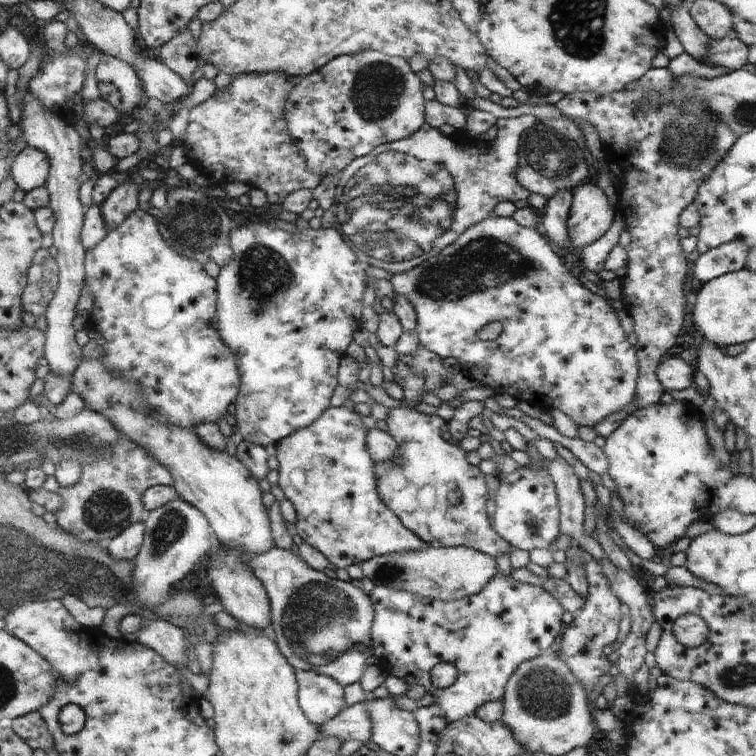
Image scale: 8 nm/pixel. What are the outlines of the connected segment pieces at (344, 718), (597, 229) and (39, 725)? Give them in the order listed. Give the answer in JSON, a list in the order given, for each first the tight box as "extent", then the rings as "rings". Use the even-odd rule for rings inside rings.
[{"extent":[321,703,372,743],"rings":[[[358,703],[345,708],[339,716],[325,724],[321,724],[321,738],[335,736],[339,740],[357,740],[362,743],[372,741],[372,715],[364,703]]]},{"extent":[568,182,616,248],"rings":[[[593,182],[581,184],[573,190],[574,202],[568,228],[576,248],[593,245],[613,228],[616,206],[611,206],[607,194]]]},{"extent":[11,712,55,750],"rings":[[[29,712],[12,720],[11,730],[15,730],[34,750],[55,748],[55,738],[47,728],[39,712]]]}]

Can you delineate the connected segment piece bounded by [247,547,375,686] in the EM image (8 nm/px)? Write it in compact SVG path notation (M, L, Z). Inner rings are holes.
M275 547L267 553L259 555L247 562L247 566L255 572L257 578L264 583L265 590L268 592L269 599L272 603L272 628L277 637L276 644L280 647L281 653L289 660L289 663L295 670L309 670L317 674L325 674L335 678L342 686L360 683L367 667L367 658L374 653L371 642L363 644L357 638L369 640L369 634L365 628L359 632L361 626L365 624L373 625L375 620L375 608L369 594L362 588L355 588L351 582L331 579L325 572L319 572L311 568L296 550L283 550Z

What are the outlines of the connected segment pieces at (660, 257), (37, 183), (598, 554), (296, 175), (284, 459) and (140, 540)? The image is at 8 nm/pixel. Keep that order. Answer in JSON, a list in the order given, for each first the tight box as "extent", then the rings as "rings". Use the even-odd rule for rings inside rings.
[{"extent":[556,68,737,439],"rings":[[[667,68],[649,70],[644,78],[638,81],[637,86],[627,91],[617,91],[609,95],[597,94],[597,92],[573,93],[564,95],[556,108],[569,119],[583,120],[597,130],[604,156],[609,163],[615,163],[622,171],[622,177],[616,185],[618,194],[618,206],[623,208],[623,215],[627,217],[624,228],[630,234],[632,241],[628,248],[629,265],[620,275],[622,282],[622,303],[626,312],[634,320],[634,332],[637,334],[638,344],[637,358],[640,360],[640,381],[637,388],[637,402],[629,406],[627,410],[621,410],[619,414],[605,418],[595,426],[594,431],[598,437],[605,439],[625,421],[629,414],[638,409],[651,407],[659,402],[664,388],[655,378],[655,366],[661,360],[661,356],[675,346],[677,334],[681,332],[683,316],[685,316],[685,300],[683,300],[683,280],[687,276],[687,262],[683,252],[679,250],[677,240],[677,214],[681,214],[689,205],[696,200],[698,188],[712,176],[717,164],[725,158],[729,148],[733,146],[737,136],[715,116],[711,116],[705,106],[676,99],[665,90],[669,90],[672,82],[675,82]],[[657,94],[663,94],[661,100],[655,104]]]},{"extent":[11,145,52,193],"rings":[[[28,145],[15,158],[11,175],[18,188],[29,193],[37,188],[46,187],[50,178],[52,163],[43,150]]]},{"extent":[548,458,606,560],"rings":[[[563,458],[549,461],[548,468],[553,482],[556,483],[560,499],[561,531],[571,537],[583,550],[587,550],[595,560],[605,558],[606,554],[596,538],[587,536],[585,530],[585,496],[581,492],[581,478],[575,468]]]},{"extent":[181,72,322,205],"rings":[[[285,72],[241,74],[234,78],[227,90],[217,90],[213,97],[191,110],[187,134],[181,144],[187,162],[213,186],[222,187],[224,184],[237,181],[248,184],[251,188],[265,190],[270,205],[282,204],[293,192],[302,189],[312,191],[322,182],[321,174],[309,168],[295,138],[289,134],[285,102],[289,101],[289,94],[292,94],[293,88],[291,77]]]},{"extent":[276,406,430,569],"rings":[[[345,406],[330,407],[312,426],[281,440],[276,445],[276,457],[280,464],[277,492],[292,502],[299,512],[296,528],[297,540],[303,541],[321,552],[333,568],[345,569],[361,565],[387,554],[423,550],[430,546],[412,532],[401,518],[381,499],[377,486],[376,460],[368,446],[369,429],[361,415]]]},{"extent":[107,517,145,561],"rings":[[[145,517],[129,524],[123,532],[117,534],[117,538],[107,542],[109,554],[116,560],[135,561],[140,554],[141,546],[144,545],[145,532]]]}]

